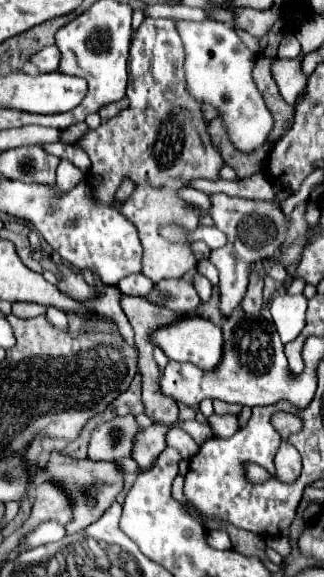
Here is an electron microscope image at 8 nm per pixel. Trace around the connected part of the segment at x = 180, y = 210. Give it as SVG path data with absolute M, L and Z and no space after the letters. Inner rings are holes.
M143 20L129 50L127 70L127 98L131 102L129 108L113 120L101 124L97 130L87 130L77 146L81 146L91 158L91 168L85 180L93 186L95 198L99 198L101 204L115 204L115 192L123 178L131 178L131 182L135 184L129 200L119 204L117 210L129 222L133 222L139 232L139 240L143 246L141 274L151 278L153 282L159 282L163 278L179 278L179 274L185 274L187 270L191 270L191 266L197 264L191 246L171 246L171 242L163 242L163 238L159 238L159 226L163 222L183 222L183 226L187 226L189 230L199 224L201 212L187 208L187 202L177 196L177 190L197 178L217 180L223 158L219 158L219 154L215 154L215 148L211 146L207 124L203 122L201 138L199 128L193 122L193 116L201 116L201 104L197 104L185 90L183 44L173 20ZM169 128L171 152L167 154L163 152L163 132L169 132Z

